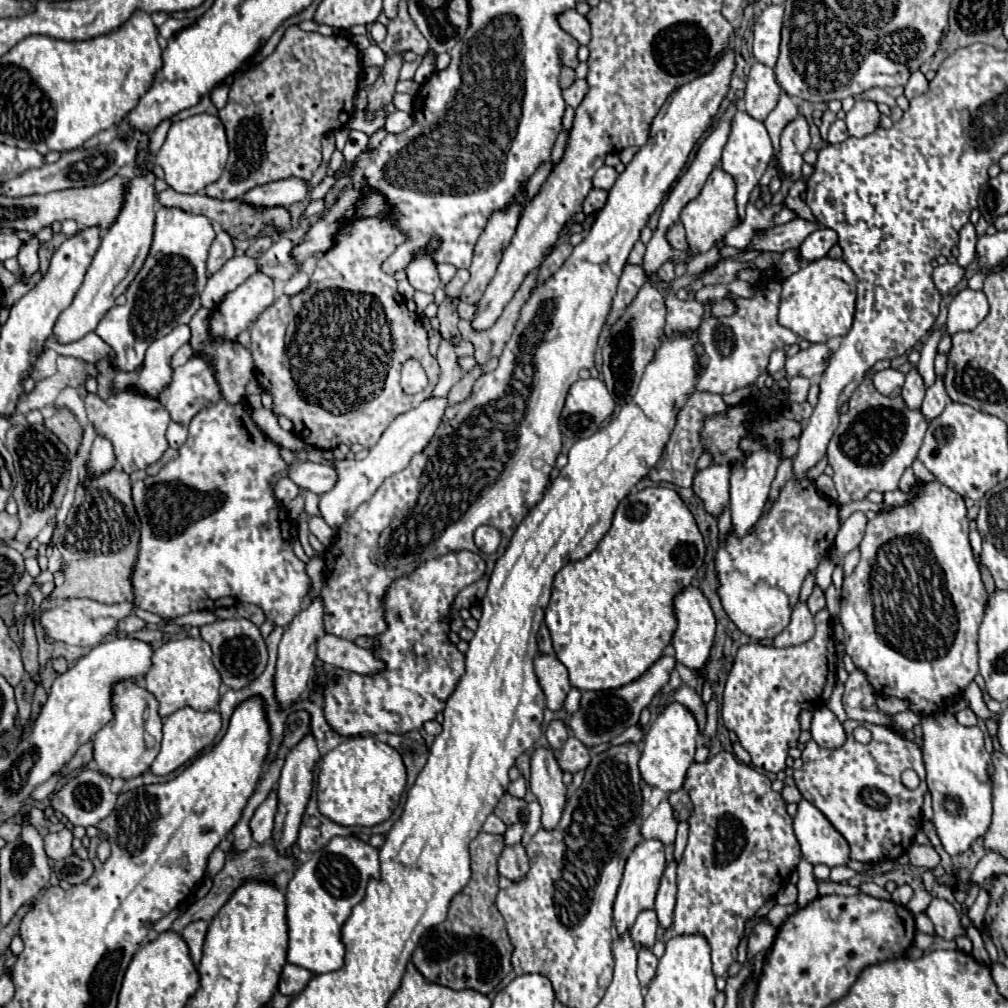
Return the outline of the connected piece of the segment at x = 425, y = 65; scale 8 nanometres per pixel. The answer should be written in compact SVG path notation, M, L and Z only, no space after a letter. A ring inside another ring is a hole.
M428 50L426 56L422 58L422 64L418 66L416 76L414 76L414 80L416 80L418 84L424 84L424 82L434 74L434 58L436 58L436 54L432 54L432 50Z

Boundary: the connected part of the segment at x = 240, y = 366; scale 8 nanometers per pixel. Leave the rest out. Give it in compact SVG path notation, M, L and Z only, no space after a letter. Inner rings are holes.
M200 308L196 312L196 316L192 318L192 322L188 324L190 330L192 330L192 338L190 338L190 344L194 348L196 354L206 354L214 360L214 366L216 366L216 378L218 378L218 384L220 384L220 390L222 390L222 398L230 404L236 404L236 402L242 402L244 396L246 396L246 384L254 378L254 362L252 362L252 354L242 348L238 342L212 342L210 338L210 332L208 332L208 318L210 318L210 312L206 308Z

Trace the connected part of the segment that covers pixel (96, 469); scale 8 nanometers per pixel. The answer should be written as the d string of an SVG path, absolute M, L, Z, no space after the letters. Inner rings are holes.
M96 436L88 464L84 466L84 472L80 474L80 482L86 484L92 478L98 478L100 474L106 474L116 466L116 456L114 456L114 446L108 442L104 436Z

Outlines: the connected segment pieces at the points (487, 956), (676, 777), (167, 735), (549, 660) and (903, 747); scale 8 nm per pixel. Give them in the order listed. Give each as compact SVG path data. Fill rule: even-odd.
M480 832L470 842L470 882L452 898L446 920L424 932L412 954L412 964L428 982L452 990L476 990L480 994L490 994L512 972L512 944L506 934L504 918L500 918L500 912L496 910L498 858L502 850L504 836Z
M678 702L668 704L658 714L658 718L648 726L642 756L640 756L642 780L650 786L660 788L666 794L680 790L684 786L688 766L694 762L696 736L698 736L698 722L692 716L692 712L686 706L680 706Z
M182 708L178 712L174 712L172 716L168 716L164 720L164 738L162 738L162 748L160 754L156 756L156 760L152 762L150 770L158 776L166 776L170 772L174 772L176 768L180 768L182 764L186 764L188 760L192 760L200 750L204 750L206 746L210 746L216 738L216 734L222 728L222 718L218 712L208 710L208 712L200 712L194 708Z
M538 656L534 660L534 670L536 670L538 682L546 694L546 706L552 712L562 710L566 694L572 688L568 682L566 666L556 656Z
M856 720L844 722L848 740L834 750L820 748L810 740L802 750L804 764L794 772L794 780L802 796L848 840L850 860L876 864L880 860L892 860L898 852L904 854L912 846L914 834L922 822L926 772L918 744L902 738L888 726L868 722L864 722L864 726L872 732L872 740L870 744L860 744L852 736L856 726ZM906 768L912 768L920 776L920 786L916 790L908 790L900 780Z

